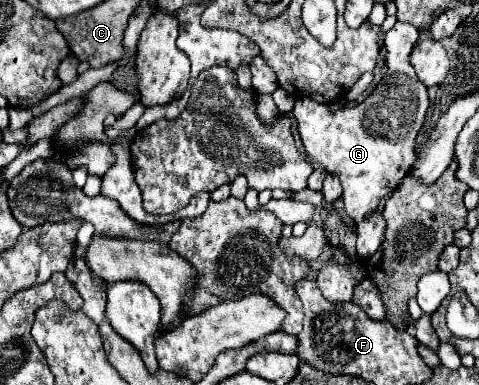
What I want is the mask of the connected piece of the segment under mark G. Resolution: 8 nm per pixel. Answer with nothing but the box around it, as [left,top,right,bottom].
[292,21,430,223]

